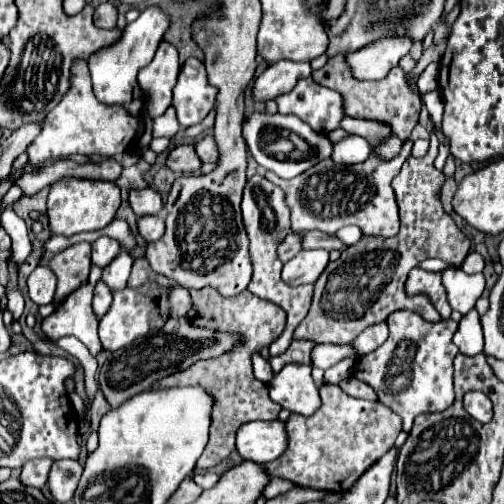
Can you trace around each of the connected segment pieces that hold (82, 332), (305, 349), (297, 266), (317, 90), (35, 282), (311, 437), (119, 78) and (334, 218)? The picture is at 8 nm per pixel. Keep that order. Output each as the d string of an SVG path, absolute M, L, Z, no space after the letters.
M85 281L75 289L51 317L43 321L43 333L49 341L57 341L65 335L75 335L93 355L101 351L97 337L97 315L91 309L93 285Z
M293 341L289 349L277 357L271 357L269 363L273 371L279 371L287 363L301 363L301 365L311 365L311 349L315 347L313 341Z
M305 249L283 265L281 277L287 285L293 285L293 287L315 283L319 275L325 271L327 263L329 263L329 251L323 251L323 249L307 251Z
M311 77L301 79L295 89L279 99L279 113L291 113L303 119L317 133L329 133L339 127L343 115L343 97L333 89L317 85Z
M37 265L29 281L29 297L35 305L49 305L55 297L55 275L45 265Z
M337 385L321 387L321 409L311 417L291 415L285 423L289 445L285 453L263 465L269 477L287 479L299 487L345 493L393 445L401 431L401 417L381 401L353 399Z
M147 7L133 23L129 23L123 31L123 37L119 43L101 49L99 53L95 53L95 57L89 59L89 71L91 71L91 79L93 79L93 91L95 97L101 103L113 105L119 103L125 109L129 109L131 115L139 115L143 109L143 93L139 91L139 83L135 81L137 71L147 65L151 61L151 57L155 55L159 41L163 39L165 31L171 25L171 17L161 11L159 7Z
M405 141L399 155L383 161L379 155L371 153L367 161L355 165L337 165L333 159L323 159L309 171L295 179L283 181L275 173L267 171L267 179L279 185L287 193L287 205L291 205L291 229L311 231L319 229L323 233L335 233L345 225L357 225L363 237L393 237L399 231L399 211L395 203L395 193L391 187L393 177L399 173L401 165L411 155L413 141Z

